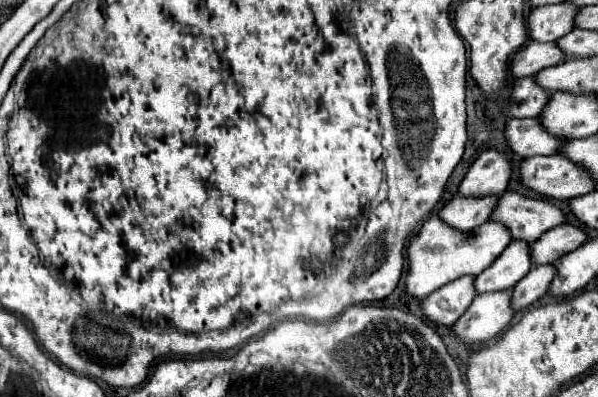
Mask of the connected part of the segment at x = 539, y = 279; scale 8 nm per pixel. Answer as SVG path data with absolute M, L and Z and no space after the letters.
M531 266L529 274L521 278L511 290L511 308L513 312L529 308L541 296L545 296L549 282L553 280L555 266Z

